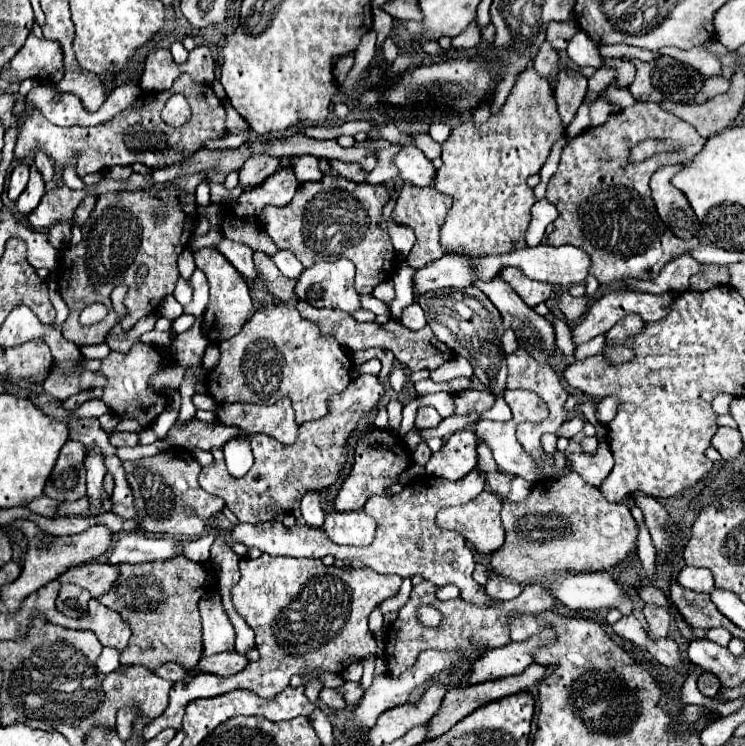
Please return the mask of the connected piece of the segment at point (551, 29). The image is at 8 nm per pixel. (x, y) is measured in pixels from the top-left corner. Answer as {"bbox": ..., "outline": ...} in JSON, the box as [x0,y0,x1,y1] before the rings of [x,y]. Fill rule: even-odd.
{"bbox":[548,21,578,51],"outline":[[[564,21],[564,23],[550,23],[548,25],[548,41],[556,51],[564,51],[568,41],[578,33],[576,21]]]}

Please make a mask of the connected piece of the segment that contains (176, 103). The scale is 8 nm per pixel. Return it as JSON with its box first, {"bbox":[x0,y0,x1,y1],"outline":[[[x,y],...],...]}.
{"bbox":[162,95,190,127],"outline":[[[172,95],[164,109],[162,109],[162,121],[168,121],[172,127],[180,127],[190,119],[190,105],[182,95]]]}

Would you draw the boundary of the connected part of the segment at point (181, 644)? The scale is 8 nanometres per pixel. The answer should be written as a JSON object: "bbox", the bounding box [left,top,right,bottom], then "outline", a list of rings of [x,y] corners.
{"bbox":[98,557,216,669],"outline":[[[172,557],[170,561],[148,561],[138,565],[120,565],[120,577],[110,587],[106,597],[98,601],[108,609],[120,613],[132,629],[132,637],[128,647],[120,655],[122,665],[144,665],[148,669],[156,669],[168,661],[180,663],[184,667],[194,667],[202,657],[202,623],[198,615],[198,601],[208,593],[208,587],[216,585],[216,577],[206,573],[200,563],[194,563],[186,557]]]}

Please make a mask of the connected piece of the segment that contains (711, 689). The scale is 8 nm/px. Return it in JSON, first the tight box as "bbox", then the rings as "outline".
{"bbox":[696,671,718,697],"outline":[[[708,671],[700,673],[696,683],[698,683],[698,689],[700,689],[702,695],[706,695],[706,697],[714,697],[714,695],[716,695],[716,687],[718,687],[718,683],[716,683],[714,673],[708,673]]]}

